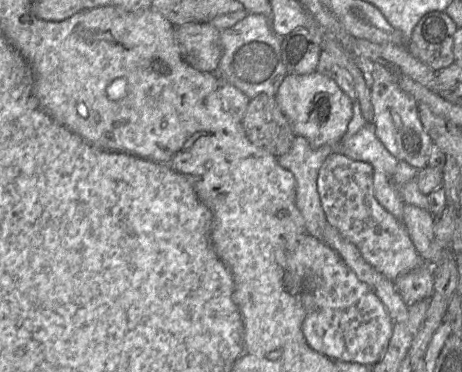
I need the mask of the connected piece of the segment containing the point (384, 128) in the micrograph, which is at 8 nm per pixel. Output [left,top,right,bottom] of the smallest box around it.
[371,64,433,170]

